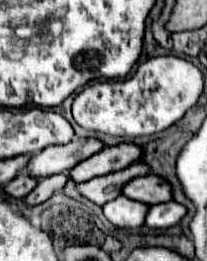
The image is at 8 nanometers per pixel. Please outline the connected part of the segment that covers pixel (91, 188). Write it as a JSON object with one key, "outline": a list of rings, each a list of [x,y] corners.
{"outline":[[[136,162],[124,170],[118,172],[110,172],[106,176],[96,176],[88,182],[82,182],[78,186],[78,190],[82,192],[82,196],[86,196],[88,200],[92,200],[98,206],[104,206],[106,202],[118,198],[122,194],[122,186],[126,186],[126,182],[130,182],[136,176],[146,176],[150,170],[144,162]]]}

